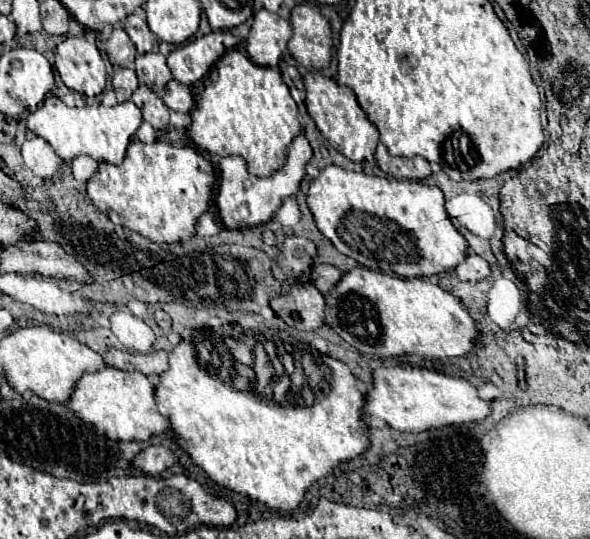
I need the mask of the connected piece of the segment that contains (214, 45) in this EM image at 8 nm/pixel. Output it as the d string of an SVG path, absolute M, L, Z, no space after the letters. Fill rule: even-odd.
M210 32L202 38L194 38L188 44L176 48L168 56L168 68L180 84L194 84L206 72L210 66L230 48L234 48L240 42L240 38L232 36L230 32Z

